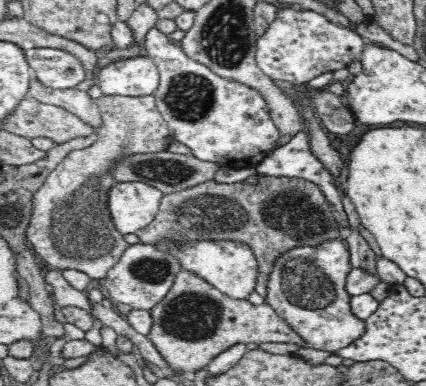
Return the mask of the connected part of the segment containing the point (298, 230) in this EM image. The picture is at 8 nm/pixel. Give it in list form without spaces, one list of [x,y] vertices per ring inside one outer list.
[[[250,171],[240,182],[218,183],[214,179],[197,184],[192,188],[174,191],[163,195],[154,220],[140,230],[137,235],[142,243],[154,244],[165,237],[174,243],[188,243],[202,240],[230,240],[244,242],[254,251],[259,264],[258,282],[255,290],[264,298],[267,295],[267,284],[274,263],[279,256],[294,247],[317,247],[330,240],[342,240],[342,224],[332,205],[314,182],[305,178],[288,178],[287,176],[266,176]]]

